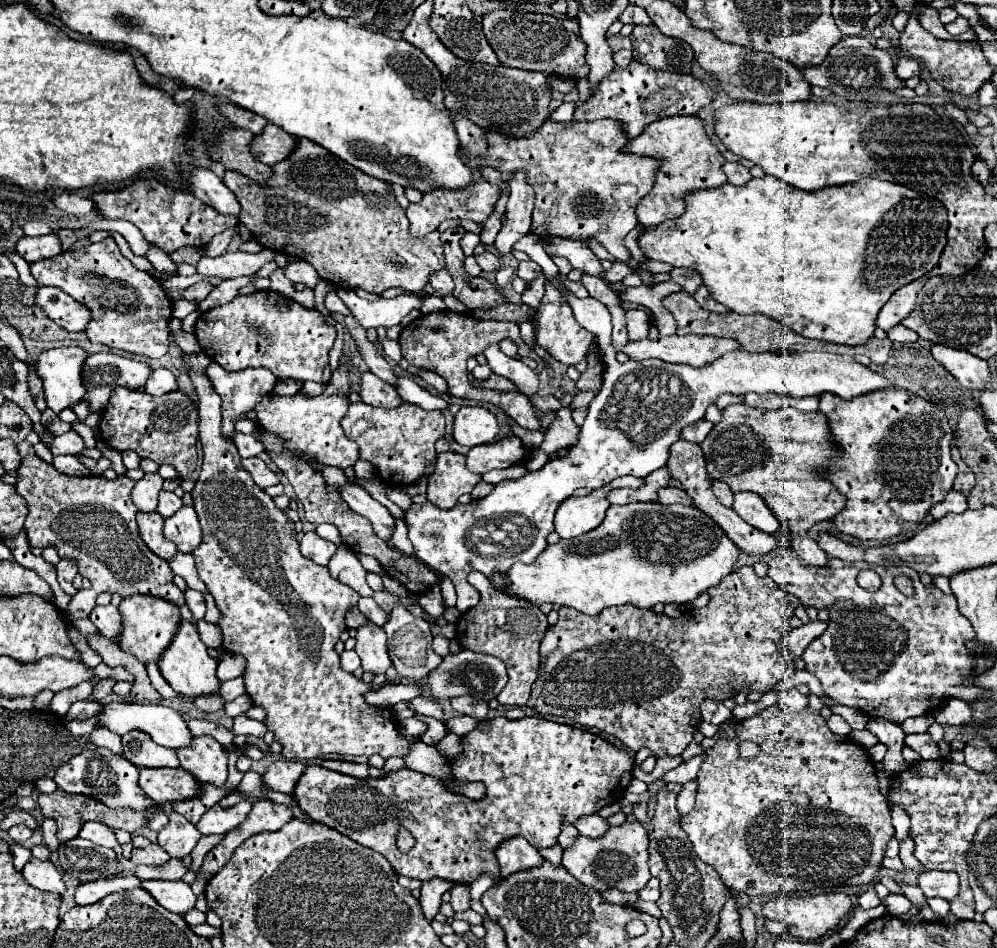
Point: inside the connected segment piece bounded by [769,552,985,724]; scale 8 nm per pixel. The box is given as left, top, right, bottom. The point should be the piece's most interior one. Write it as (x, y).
(898, 656)

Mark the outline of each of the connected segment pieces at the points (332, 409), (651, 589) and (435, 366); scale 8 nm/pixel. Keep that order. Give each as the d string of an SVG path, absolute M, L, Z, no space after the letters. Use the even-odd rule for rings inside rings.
M341 360L339 368L333 372L333 378L323 394L315 398L305 398L301 394L295 396L267 396L261 404L255 406L257 422L269 430L285 438L291 450L301 450L307 456L313 456L321 464L331 464L341 470L353 466L359 460L359 448L355 442L347 440L341 428L341 418L347 412L349 400L349 376L347 376L347 360Z
M659 502L611 506L605 520L595 530L573 540L549 544L533 564L515 564L509 570L511 586L505 588L505 592L525 598L537 606L543 602L571 606L587 616L595 616L607 606L621 606L627 602L639 608L651 608L659 602L685 604L717 586L727 574L731 574L739 552L739 546L725 536L721 526L717 526L717 522L713 522L707 514L701 514L701 510L695 506L665 506Z
M433 312L433 314L423 314L421 318L417 318L417 322L409 324L407 328L403 328L401 336L399 336L399 344L403 348L403 356L409 364L419 366L419 368L427 368L431 372L437 372L439 376L443 376L449 384L449 392L451 396L457 398L473 398L473 400L483 400L483 402L491 402L501 406L515 422L519 422L519 426L529 428L529 430L539 430L539 422L533 416L533 408L529 404L529 398L517 392L499 392L499 390L489 390L489 388L475 388L469 382L467 376L467 360L475 358L479 354L483 354L483 350L491 344L499 344L501 340L511 340L517 344L519 348L519 356L529 356L533 360L537 360L537 364L545 366L547 372L551 374L551 364L545 362L543 358L539 358L523 340L519 334L519 326L515 322L495 322L495 320L475 320L469 314L455 314L455 312Z

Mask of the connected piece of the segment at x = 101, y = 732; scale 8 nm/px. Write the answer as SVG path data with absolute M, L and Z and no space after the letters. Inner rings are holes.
M95 728L89 735L89 738L91 742L93 742L93 744L95 744L97 747L107 748L113 753L124 757L123 745L121 742L122 738L119 735L112 733L107 728Z

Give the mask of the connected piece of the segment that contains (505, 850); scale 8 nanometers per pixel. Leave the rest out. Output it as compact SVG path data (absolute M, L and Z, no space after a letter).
M509 838L497 848L497 860L501 866L501 876L507 878L509 874L537 868L541 866L541 854L525 840L525 838Z

